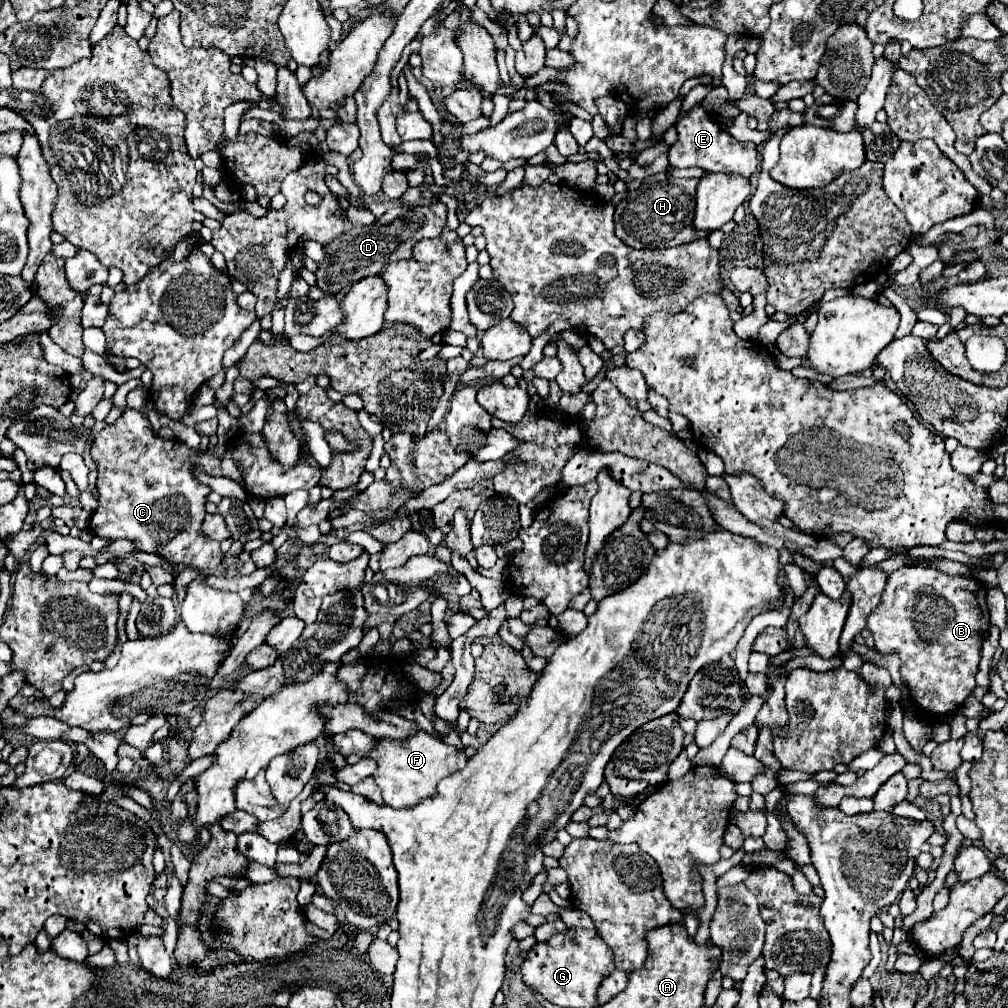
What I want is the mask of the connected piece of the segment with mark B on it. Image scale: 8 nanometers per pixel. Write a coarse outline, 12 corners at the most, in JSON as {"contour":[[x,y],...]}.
{"contour":[[903,567],[867,617],[901,677],[958,710],[977,687],[985,587]]}

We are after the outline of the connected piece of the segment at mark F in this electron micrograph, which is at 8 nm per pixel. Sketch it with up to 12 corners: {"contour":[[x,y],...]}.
{"contour":[[419,731],[367,753],[391,807],[433,797],[467,755]]}

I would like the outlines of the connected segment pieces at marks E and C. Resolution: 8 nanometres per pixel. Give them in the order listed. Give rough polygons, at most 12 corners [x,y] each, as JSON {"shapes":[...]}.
{"shapes":[[[701,103],[675,123],[671,167],[751,177],[753,143],[735,141]],[[127,407],[95,435],[93,535],[209,573],[201,533],[225,449],[163,439]]]}

